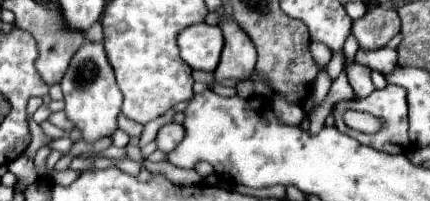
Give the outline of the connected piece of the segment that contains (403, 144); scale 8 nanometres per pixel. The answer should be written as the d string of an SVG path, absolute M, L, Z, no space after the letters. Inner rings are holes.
M386 85L384 89L376 89L372 95L368 95L366 99L354 99L354 101L342 101L336 105L336 111L334 111L335 126L340 129L342 133L354 137L356 141L360 141L362 145L368 145L376 151L384 151L384 153L404 153L406 147L410 145L410 139L408 139L408 107L406 107L406 91L404 87L398 87L398 85ZM346 109L354 109L354 111L370 111L370 115L382 119L382 131L378 133L360 133L360 131L354 131L350 129L344 123L343 114Z

